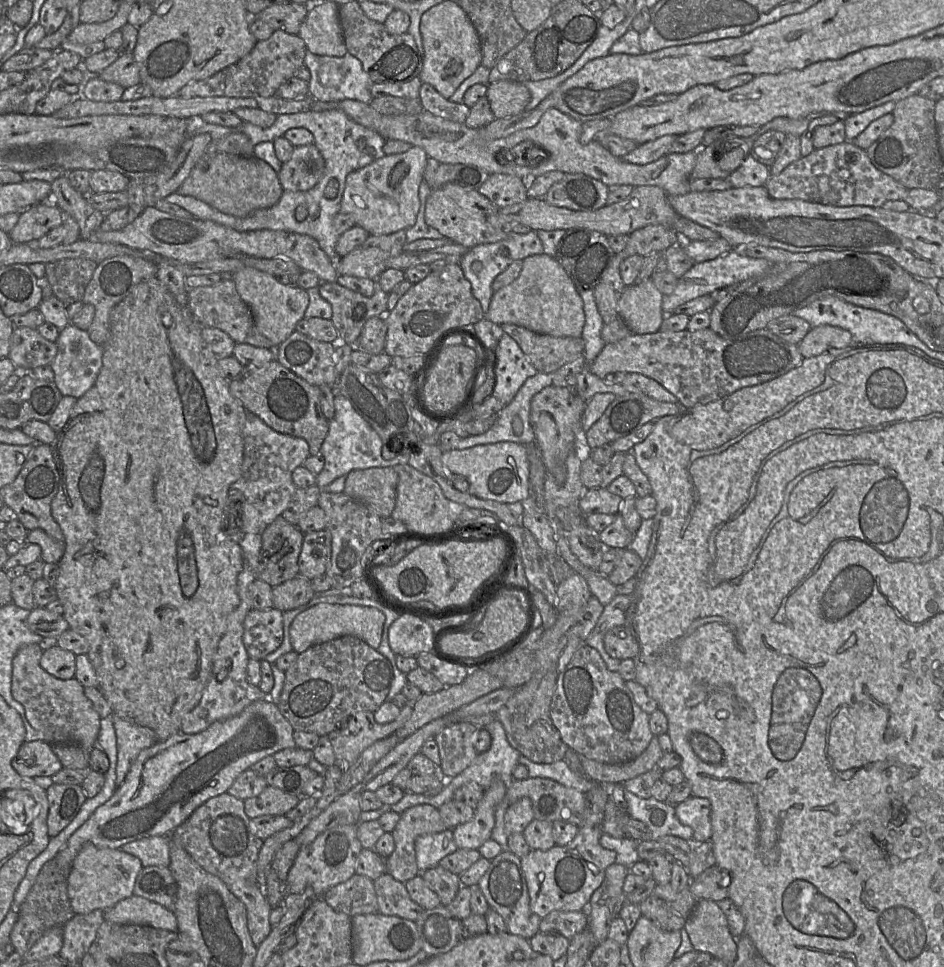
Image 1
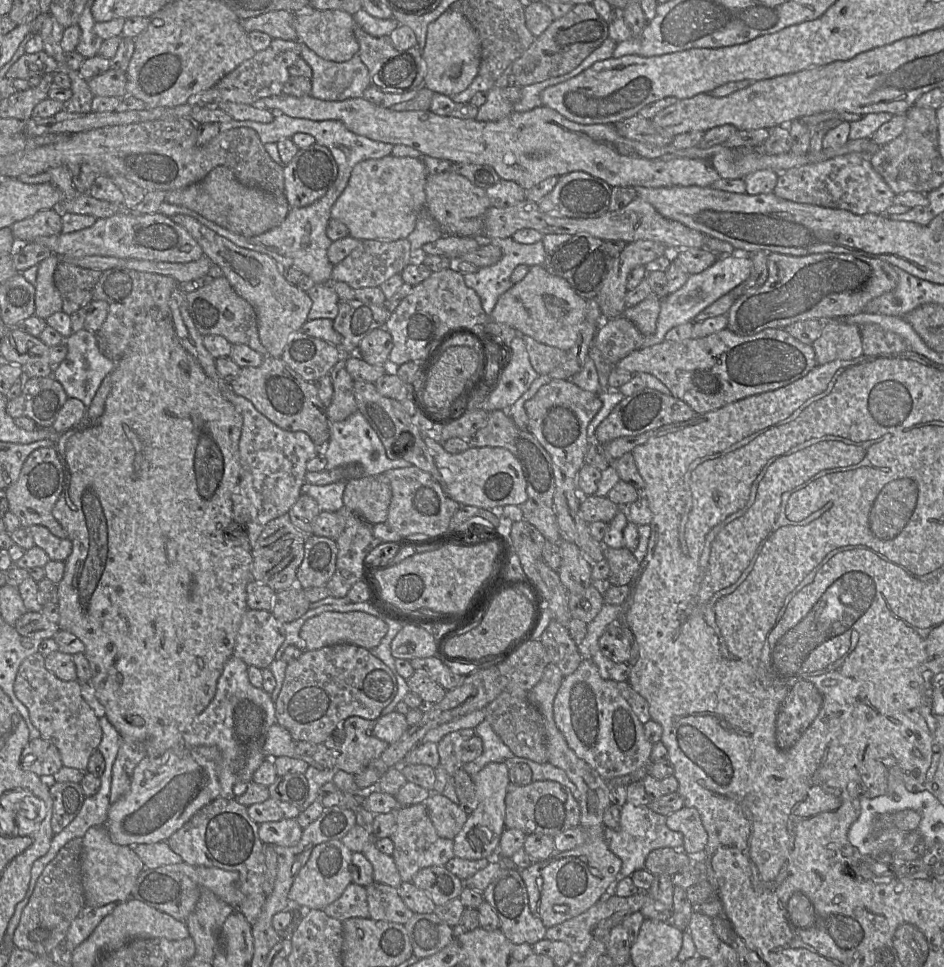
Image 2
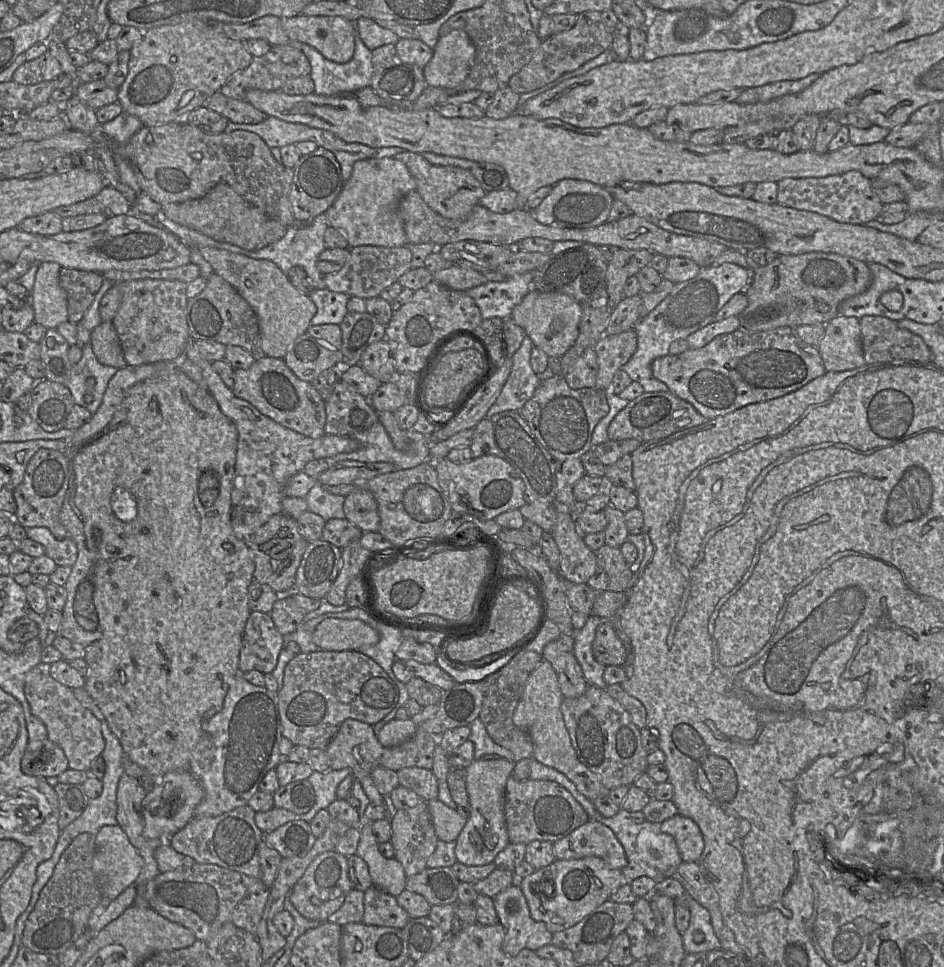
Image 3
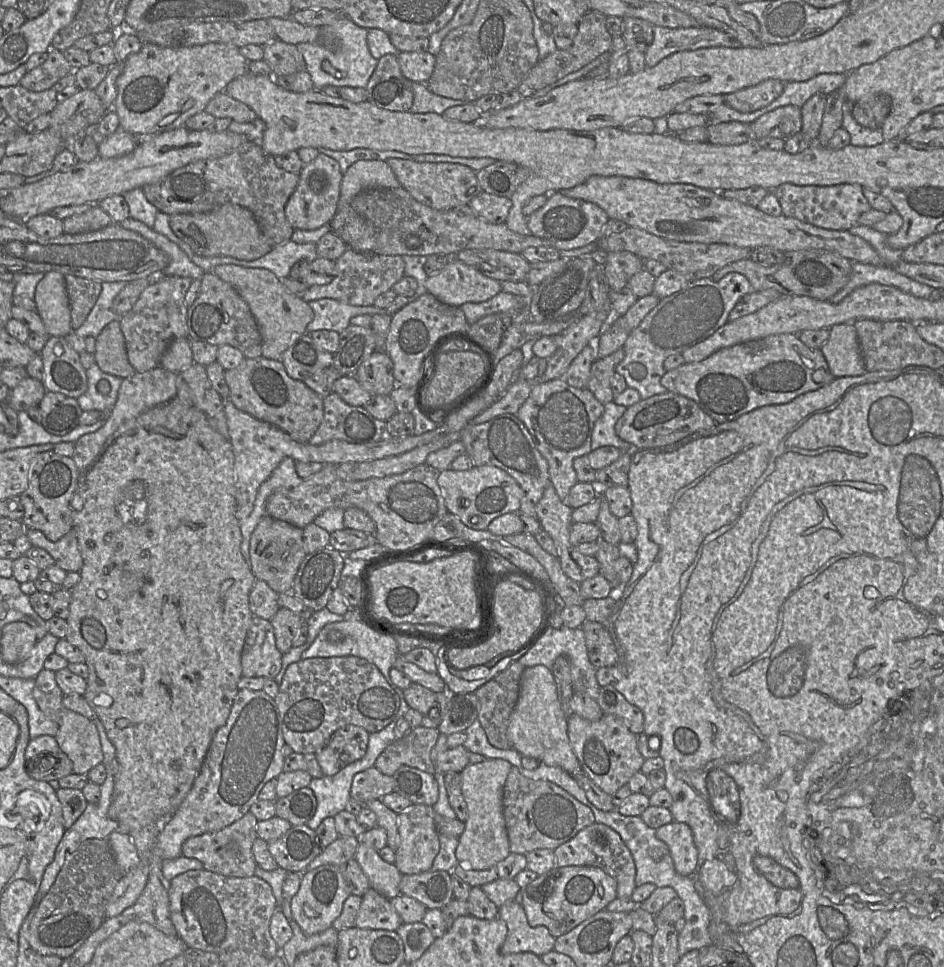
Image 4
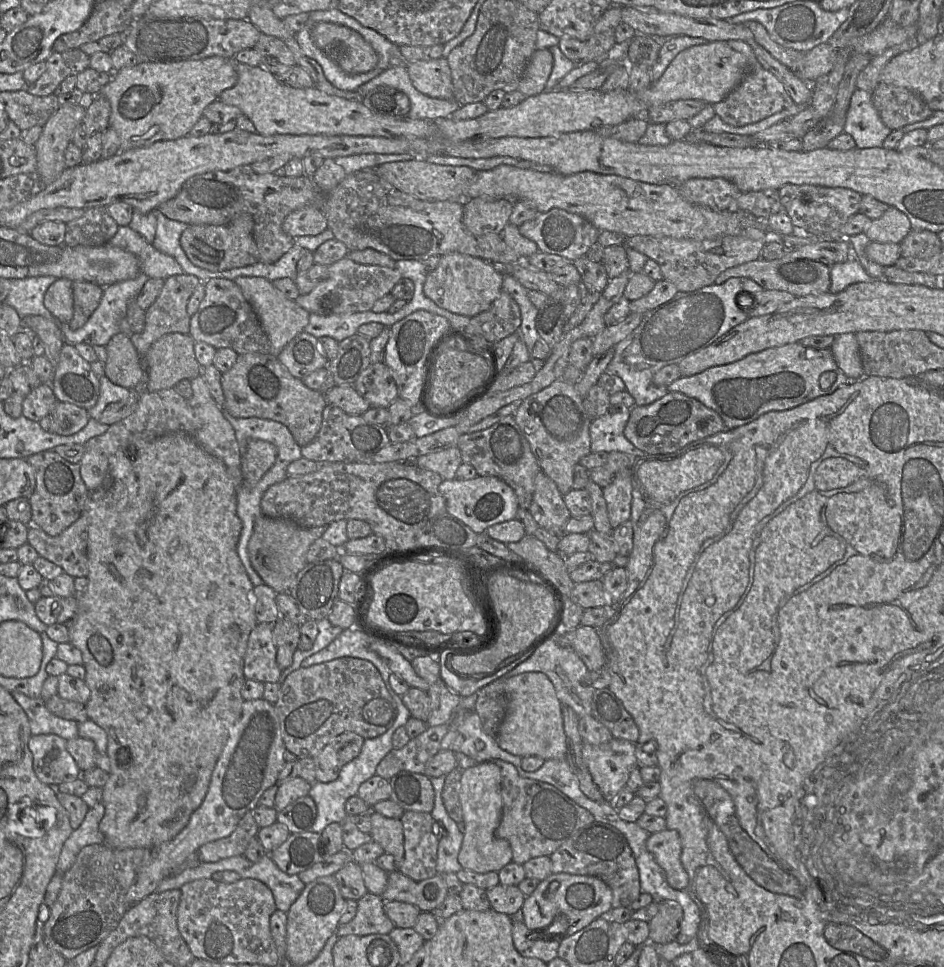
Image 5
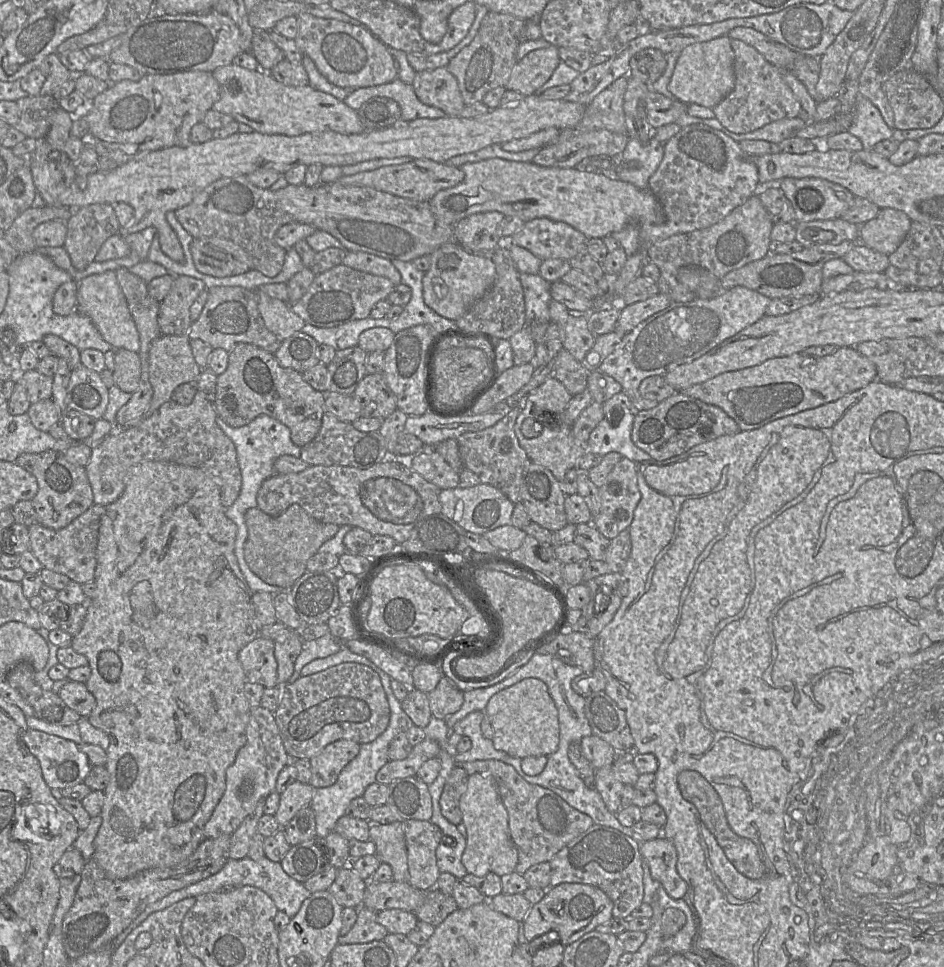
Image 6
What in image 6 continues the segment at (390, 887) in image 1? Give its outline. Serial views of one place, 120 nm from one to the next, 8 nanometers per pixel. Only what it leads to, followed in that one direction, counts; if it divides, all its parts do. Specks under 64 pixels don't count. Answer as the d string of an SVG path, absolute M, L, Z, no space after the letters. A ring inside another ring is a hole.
M360 906L355 924L348 933L339 936L338 943L367 943L384 939L388 931L377 922L377 913L378 912Z

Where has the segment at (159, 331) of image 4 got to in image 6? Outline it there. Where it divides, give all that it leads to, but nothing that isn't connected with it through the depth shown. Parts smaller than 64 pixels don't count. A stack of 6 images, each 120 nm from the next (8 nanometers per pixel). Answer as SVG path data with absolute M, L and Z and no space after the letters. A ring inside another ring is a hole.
M191 276L174 277L170 291L159 303L158 326L162 335L188 336L192 324L190 307L205 288L202 280Z

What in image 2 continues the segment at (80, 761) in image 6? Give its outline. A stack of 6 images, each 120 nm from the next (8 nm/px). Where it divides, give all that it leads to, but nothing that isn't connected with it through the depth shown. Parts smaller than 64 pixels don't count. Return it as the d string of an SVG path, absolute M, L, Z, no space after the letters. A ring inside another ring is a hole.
M38 738L30 740L22 751L20 767L37 776L54 775L63 767L58 749L47 740Z

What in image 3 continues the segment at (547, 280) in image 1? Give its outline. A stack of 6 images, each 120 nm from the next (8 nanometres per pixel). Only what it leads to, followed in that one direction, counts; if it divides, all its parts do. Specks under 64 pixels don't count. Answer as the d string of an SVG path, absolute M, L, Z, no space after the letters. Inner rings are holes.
M531 290L512 311L510 319L523 328L533 345L545 352L551 360L558 360L575 343L579 335L579 322L582 317L582 305L566 294L541 293Z

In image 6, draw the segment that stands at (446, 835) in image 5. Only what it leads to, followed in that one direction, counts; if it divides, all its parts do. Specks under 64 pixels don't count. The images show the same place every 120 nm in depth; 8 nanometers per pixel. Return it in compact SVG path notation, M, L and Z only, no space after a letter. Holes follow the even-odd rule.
M439 802L437 803L438 806L432 806L430 819L443 834L442 841L436 849L437 865L441 873L450 873L457 880L461 880L468 873L461 862L466 847L466 839L459 833L457 827L442 815Z

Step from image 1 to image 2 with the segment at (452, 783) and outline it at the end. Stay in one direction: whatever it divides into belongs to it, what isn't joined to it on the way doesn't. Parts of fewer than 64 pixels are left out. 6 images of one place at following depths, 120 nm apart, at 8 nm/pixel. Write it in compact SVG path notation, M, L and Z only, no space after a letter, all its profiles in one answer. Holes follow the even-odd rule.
M484 719L475 729L475 735L479 736L483 743L483 752L475 760L464 764L463 769L475 776L481 769L491 762L506 762L514 757L511 750L502 742L494 732L490 723Z

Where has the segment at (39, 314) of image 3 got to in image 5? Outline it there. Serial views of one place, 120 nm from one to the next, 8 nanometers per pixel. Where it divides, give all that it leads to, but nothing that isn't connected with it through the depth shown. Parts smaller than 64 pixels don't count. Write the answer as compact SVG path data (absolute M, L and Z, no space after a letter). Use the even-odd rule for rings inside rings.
M57 278L44 295L44 305L62 324L69 324L73 318L73 281Z

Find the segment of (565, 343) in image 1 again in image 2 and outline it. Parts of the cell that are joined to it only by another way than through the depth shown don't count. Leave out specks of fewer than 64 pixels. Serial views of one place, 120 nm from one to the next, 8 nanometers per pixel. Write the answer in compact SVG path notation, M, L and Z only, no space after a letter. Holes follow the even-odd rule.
M518 333L517 336L524 340L530 363L539 375L548 375L566 360L567 351L539 343L522 333Z

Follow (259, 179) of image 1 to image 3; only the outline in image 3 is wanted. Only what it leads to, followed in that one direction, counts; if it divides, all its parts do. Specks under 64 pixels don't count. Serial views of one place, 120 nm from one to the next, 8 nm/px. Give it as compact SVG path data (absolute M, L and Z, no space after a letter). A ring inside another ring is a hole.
M225 183L217 184L202 198L163 204L162 210L170 220L182 226L196 230L216 241L250 251L277 242L287 230L287 227L251 205Z

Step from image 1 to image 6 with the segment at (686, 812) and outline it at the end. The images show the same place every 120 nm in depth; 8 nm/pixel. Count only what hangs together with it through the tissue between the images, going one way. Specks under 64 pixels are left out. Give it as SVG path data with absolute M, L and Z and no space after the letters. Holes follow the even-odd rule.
M660 835L643 842L639 850L652 877L663 885L672 898L683 898L687 892L687 883L677 871L678 855L673 842Z

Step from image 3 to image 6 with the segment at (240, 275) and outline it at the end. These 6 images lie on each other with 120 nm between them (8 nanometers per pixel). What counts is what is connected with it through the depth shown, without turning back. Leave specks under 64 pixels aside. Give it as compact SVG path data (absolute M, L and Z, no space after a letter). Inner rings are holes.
M262 291L255 292L258 310L265 326L280 341L301 331L306 323L292 310L288 302L272 298Z

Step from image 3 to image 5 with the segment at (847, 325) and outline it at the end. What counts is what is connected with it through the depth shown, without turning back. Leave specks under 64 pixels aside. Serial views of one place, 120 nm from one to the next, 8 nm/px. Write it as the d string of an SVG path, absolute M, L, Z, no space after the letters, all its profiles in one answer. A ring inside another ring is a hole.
M843 333L834 336L830 350L838 368L849 380L859 380L864 377L860 349L854 333Z

